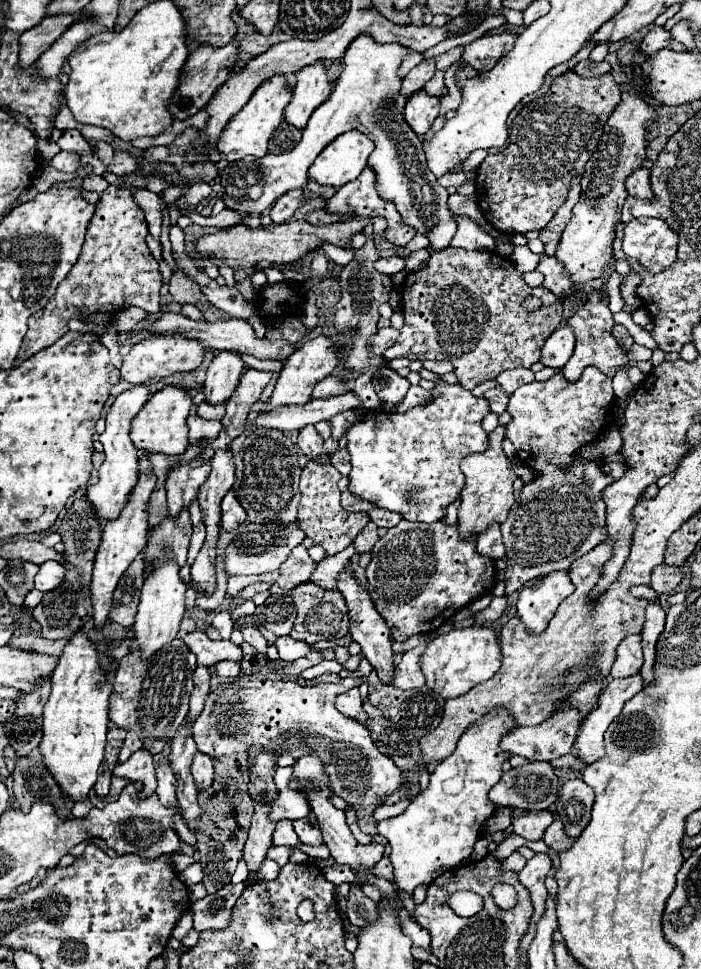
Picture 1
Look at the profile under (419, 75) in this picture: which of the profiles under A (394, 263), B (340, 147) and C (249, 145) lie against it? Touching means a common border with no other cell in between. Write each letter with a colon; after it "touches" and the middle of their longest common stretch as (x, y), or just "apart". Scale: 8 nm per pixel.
A: apart
B: apart
C: apart

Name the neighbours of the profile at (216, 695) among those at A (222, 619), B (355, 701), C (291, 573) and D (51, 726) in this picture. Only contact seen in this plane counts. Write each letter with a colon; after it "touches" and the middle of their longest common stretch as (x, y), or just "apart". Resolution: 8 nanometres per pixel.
A: apart
B: touches (341, 712)
C: apart
D: apart

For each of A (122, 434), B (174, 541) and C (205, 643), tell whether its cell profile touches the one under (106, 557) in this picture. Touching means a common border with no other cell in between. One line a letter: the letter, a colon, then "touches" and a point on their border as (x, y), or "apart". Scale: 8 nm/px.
A: touches (128, 494)
B: touches (147, 541)
C: apart

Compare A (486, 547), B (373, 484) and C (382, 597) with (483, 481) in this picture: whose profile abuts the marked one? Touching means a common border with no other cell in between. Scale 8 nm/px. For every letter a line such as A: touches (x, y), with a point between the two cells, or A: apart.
A: touches (487, 526)
B: touches (464, 457)
C: touches (461, 534)

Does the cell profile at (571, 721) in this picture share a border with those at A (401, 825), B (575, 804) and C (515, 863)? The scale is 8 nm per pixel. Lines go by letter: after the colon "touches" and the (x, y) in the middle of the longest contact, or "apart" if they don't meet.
A: touches (499, 742)
B: apart
C: apart

